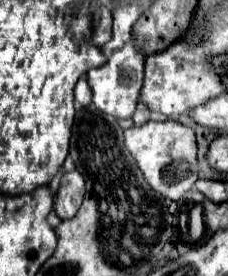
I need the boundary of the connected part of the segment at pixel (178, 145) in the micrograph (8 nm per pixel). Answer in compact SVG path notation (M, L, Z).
M147 121L141 127L131 127L125 131L125 147L131 151L149 187L171 201L179 201L199 179L195 131L177 121Z

